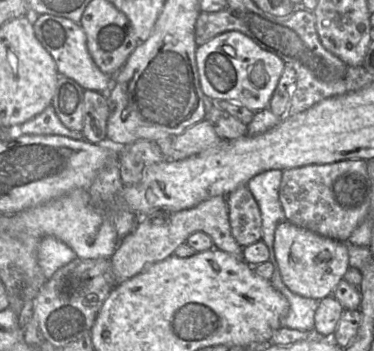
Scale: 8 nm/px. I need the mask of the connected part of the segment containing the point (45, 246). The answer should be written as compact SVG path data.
M53 236L43 237L38 245L38 264L46 279L76 258L76 253L68 245Z

